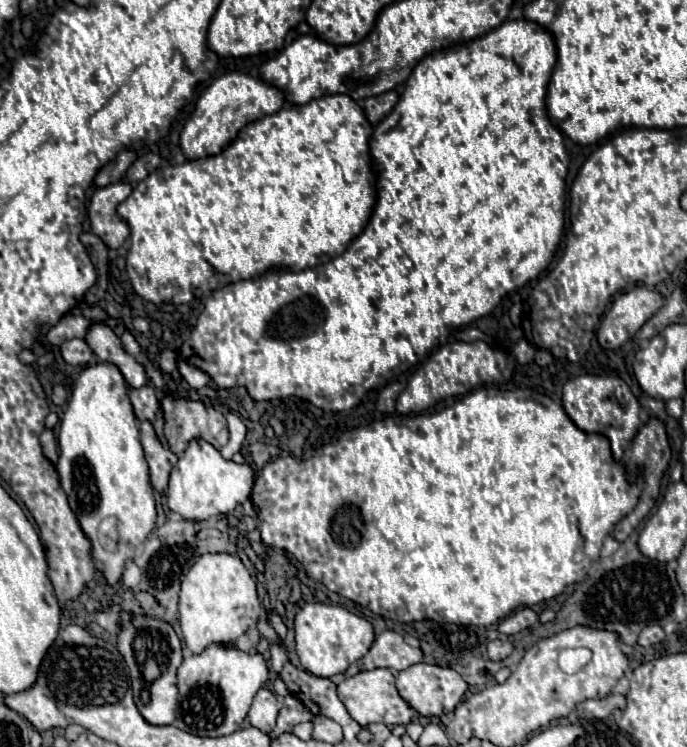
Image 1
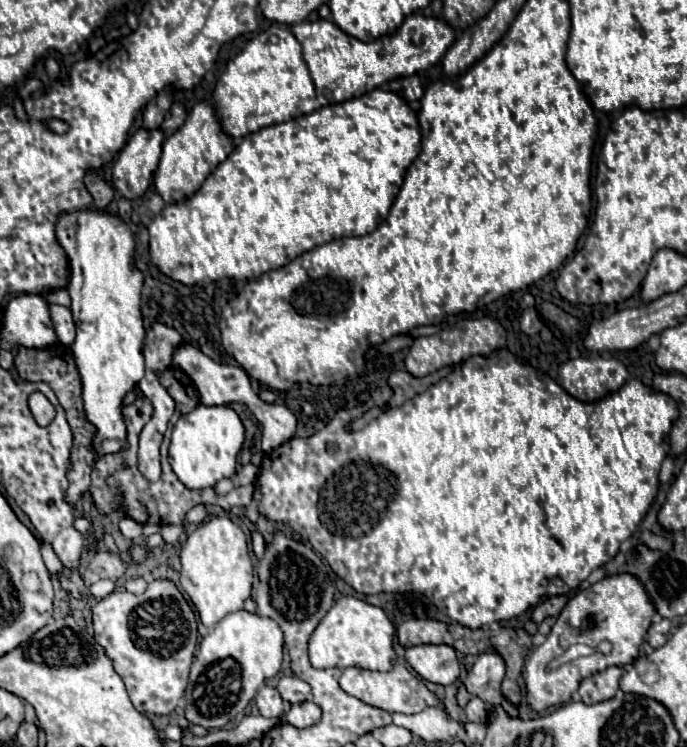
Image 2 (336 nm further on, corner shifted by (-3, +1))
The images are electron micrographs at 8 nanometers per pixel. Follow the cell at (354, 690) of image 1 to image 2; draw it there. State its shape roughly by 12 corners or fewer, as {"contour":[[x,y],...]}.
{"contour":[[402,663],[348,667],[340,687],[388,713],[420,713],[438,697]]}

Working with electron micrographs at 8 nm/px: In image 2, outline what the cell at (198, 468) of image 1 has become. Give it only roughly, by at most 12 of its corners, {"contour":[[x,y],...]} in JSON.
{"contour":[[198,405],[172,431],[170,465],[190,489],[236,475],[244,427]]}

